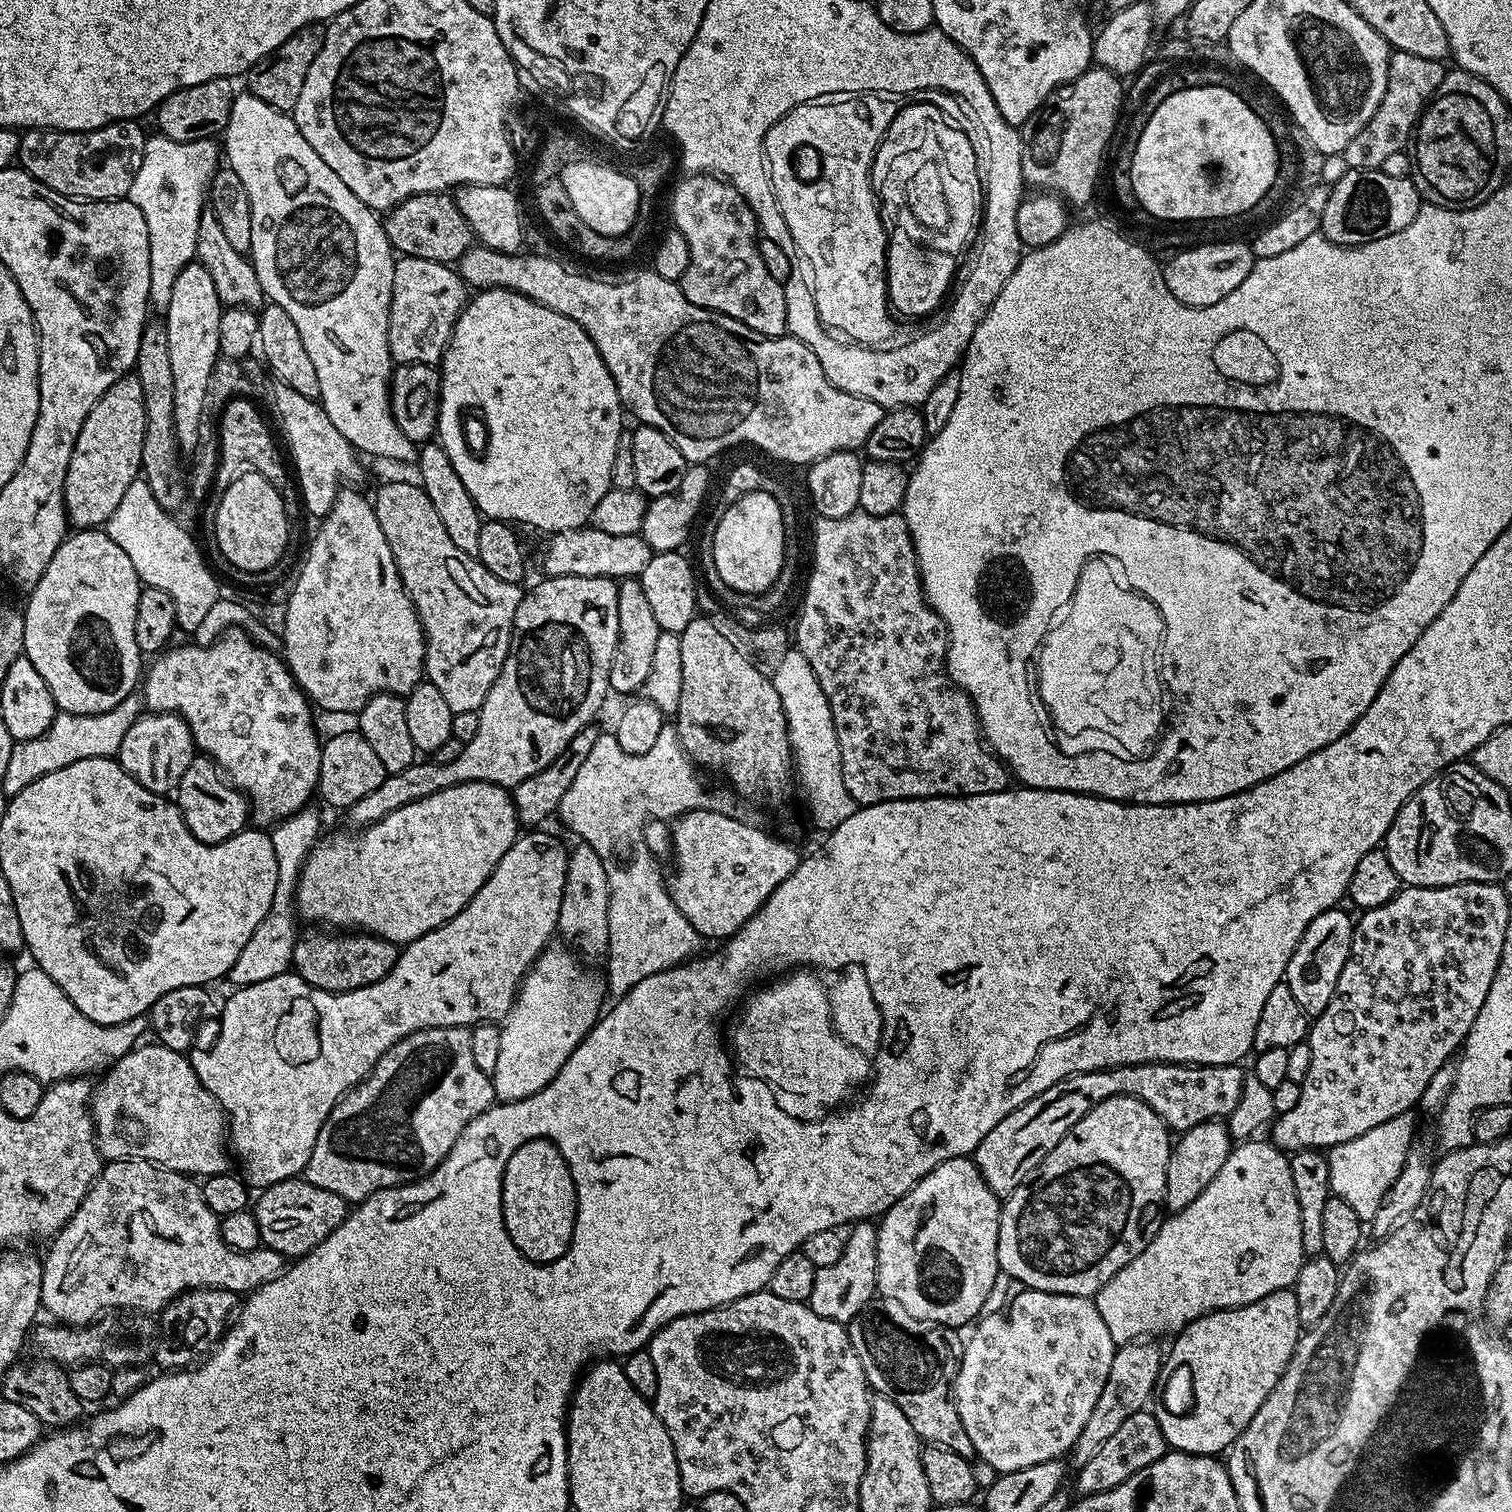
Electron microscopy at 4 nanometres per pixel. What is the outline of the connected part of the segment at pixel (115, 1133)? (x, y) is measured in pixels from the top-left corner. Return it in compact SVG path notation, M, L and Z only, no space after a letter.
M159 1042L148 1043L141 1043L122 1058L113 1060L107 1071L99 1077L100 1085L95 1085L90 1107L101 1157L108 1162L145 1160L169 1168L171 1172L195 1174L200 1178L229 1171L230 1148L226 1143L224 1108L214 1094L202 1086L191 1059L185 1053L170 1050Z

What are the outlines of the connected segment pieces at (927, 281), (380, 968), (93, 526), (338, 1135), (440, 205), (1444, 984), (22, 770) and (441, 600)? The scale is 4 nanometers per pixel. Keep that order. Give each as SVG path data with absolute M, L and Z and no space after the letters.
M899 221L893 223L893 228L891 225L887 237L885 277L889 309L899 319L922 318L941 304L954 278L957 257L946 251L934 251L920 245Z
M312 930L297 939L294 950L292 951L292 968L297 976L300 976L311 988L326 990L327 992L349 992L370 986L390 970L394 970L394 962L398 962L401 949L397 945L391 944L389 940L384 940L381 936L369 936L367 934L332 934L336 936L327 936L327 931Z
M129 374L118 378L118 382L114 382L114 386L110 386L110 390L102 394L102 398L98 398L86 422L82 422L82 430L74 442L64 483L64 511L68 513L68 522L73 529L96 530L111 518L122 499L122 494L126 493L130 484L141 475L142 442L145 438L146 406L142 398L142 382L138 382L135 374Z
M467 1027L423 1028L417 1032L411 1032L406 1038L390 1045L386 1054L382 1054L382 1058L378 1058L378 1062L372 1068L372 1073L365 1080L360 1081L359 1084L349 1088L348 1093L336 1103L334 1110L330 1110L322 1130L318 1130L318 1142L314 1142L314 1154L310 1154L310 1162L305 1166L302 1173L303 1179L310 1181L314 1186L322 1186L322 1190L330 1190L330 1194L338 1194L343 1200L359 1202L370 1198L370 1194L374 1194L383 1188L393 1188L399 1184L413 1184L415 1180L421 1180L424 1176L429 1176L443 1162L446 1154L450 1154L450 1150L454 1146L454 1142L458 1142L462 1130L466 1130L466 1126L474 1118L478 1118L478 1114L482 1114L488 1108L491 1108L496 1100L492 1077L483 1073L478 1068L477 1063L474 1062L470 1040L471 1031Z
M423 192L412 195L391 209L382 223L393 251L403 256L452 264L459 261L462 254L474 244L472 228L449 193Z
M1455 884L1445 888L1404 886L1392 900L1377 909L1365 911L1361 920L1355 921L1350 954L1346 958L1346 966L1342 966L1342 974L1338 974L1334 998L1330 998L1330 1006L1326 1006L1326 1010L1322 1010L1322 1014L1310 1024L1306 1042L1312 1047L1312 1057L1310 1070L1306 1078L1300 1081L1298 1102L1294 1110L1279 1113L1278 1119L1271 1125L1271 1143L1288 1154L1300 1152L1304 1148L1327 1150L1342 1142L1350 1142L1350 1138L1358 1138L1366 1134L1366 1130L1374 1130L1374 1126L1382 1126L1382 1122L1390 1122L1412 1110L1408 1108L1415 1109L1419 1105L1420 1096L1426 1090L1430 1078L1434 1078L1440 1067L1457 1055L1470 1026L1474 1026L1474 1018L1478 1018L1478 1010L1482 1010L1482 1002L1486 1002L1486 994L1490 994L1490 982L1494 982L1494 974L1500 965L1506 926L1510 923L1508 900L1509 893L1500 884Z
M136 694L118 702L114 710L102 714L60 712L46 734L33 740L13 743L2 792L5 792L5 797L8 798L17 796L26 786L30 786L30 782L42 778L48 772L62 770L62 766L70 766L70 762L78 762L82 758L115 757L122 746L122 738L126 738L126 730L130 730L130 726L134 726L134 722L141 715L142 700Z
M392 480L382 485L374 495L374 507L378 526L382 526L382 534L386 534L400 581L412 597L412 604L424 626L424 674L427 683L438 686L438 691L444 695L454 714L479 712L486 694L490 694L490 686L494 686L506 662L512 641L514 614L518 614L525 589L519 584L494 578L494 574L490 574L490 570L486 570L477 557L458 550L450 534L446 534L446 526L442 526L442 518L438 518L434 502L430 502L419 483Z

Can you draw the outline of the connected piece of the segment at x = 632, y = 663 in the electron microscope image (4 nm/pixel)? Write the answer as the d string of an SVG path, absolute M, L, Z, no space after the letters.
M625 578L619 581L618 590L618 642L616 653L610 666L609 689L616 692L636 692L647 685L650 670L656 664L656 651L661 630L654 614L650 610L650 602L642 591L639 579Z

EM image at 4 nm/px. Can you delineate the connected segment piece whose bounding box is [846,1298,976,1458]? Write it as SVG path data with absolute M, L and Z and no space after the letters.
M883 1298L873 1299L853 1320L848 1321L846 1327L850 1342L854 1346L854 1354L858 1354L858 1362L862 1362L869 1389L898 1402L902 1414L906 1414L910 1426L914 1426L917 1436L925 1445L949 1448L959 1456L975 1457L976 1448L970 1442L970 1434L966 1434L962 1418L956 1409L954 1381L958 1360L954 1352L952 1356L947 1342L944 1341L945 1329L914 1318L904 1307L898 1306L898 1302Z

